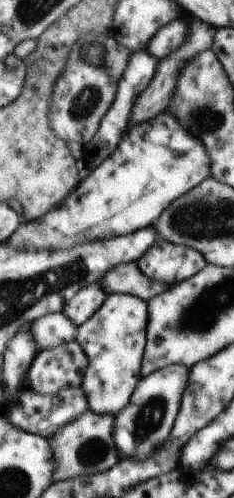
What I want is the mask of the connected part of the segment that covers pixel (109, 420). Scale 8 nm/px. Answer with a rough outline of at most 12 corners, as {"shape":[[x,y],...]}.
{"shape":[[89,409],[49,438],[55,481],[117,464],[112,415]]}

